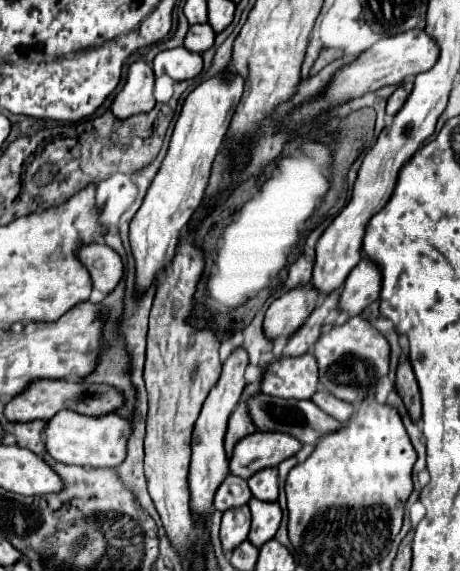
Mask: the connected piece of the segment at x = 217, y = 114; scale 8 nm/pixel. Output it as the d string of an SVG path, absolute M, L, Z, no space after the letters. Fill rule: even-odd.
M222 71L218 77L200 83L186 97L182 113L176 121L168 155L162 161L142 207L130 223L130 245L136 259L136 283L140 291L152 285L152 281L164 273L164 267L174 257L182 229L186 229L190 217L204 199L212 161L220 151L226 129L230 127L230 117L234 115L234 109L242 97L242 87L242 77L226 79Z

